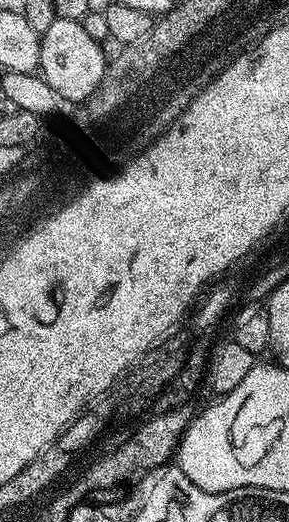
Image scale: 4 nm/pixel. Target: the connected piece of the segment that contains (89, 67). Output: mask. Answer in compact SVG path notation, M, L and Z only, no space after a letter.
M57 17L54 23L50 23L47 31L40 34L38 72L65 102L86 102L104 82L104 72L108 70L109 62L109 58L104 57L104 48L101 42L90 37L86 27L82 27L79 21Z

